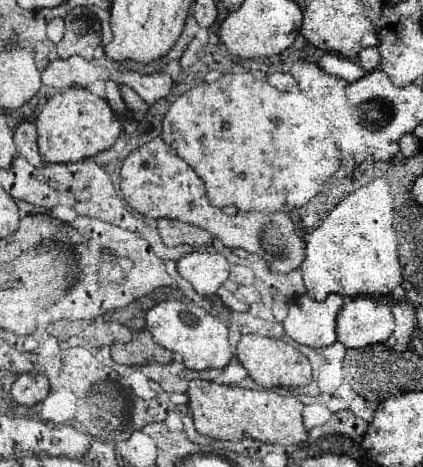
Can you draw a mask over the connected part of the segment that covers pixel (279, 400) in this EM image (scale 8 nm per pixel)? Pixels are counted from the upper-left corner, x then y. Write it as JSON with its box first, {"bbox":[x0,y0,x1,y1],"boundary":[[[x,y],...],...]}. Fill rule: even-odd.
{"bbox":[188,380,308,446],"boundary":[[[192,380],[188,396],[196,428],[206,436],[220,440],[240,440],[248,434],[256,440],[280,446],[302,444],[308,438],[308,428],[302,420],[304,404],[294,396],[276,394],[272,390],[246,390],[218,384],[214,380]]]}

